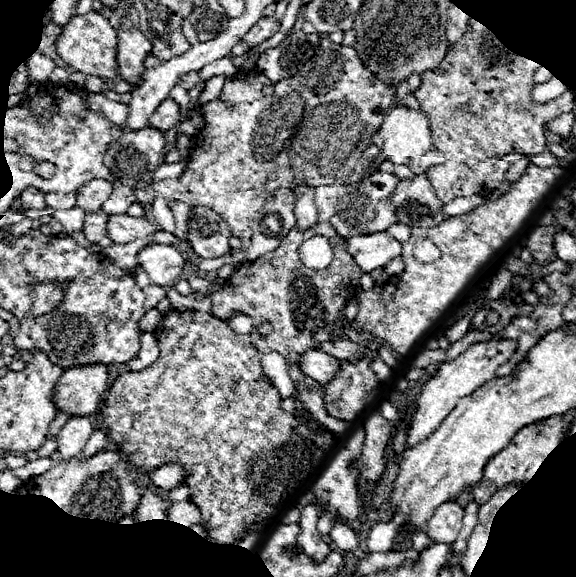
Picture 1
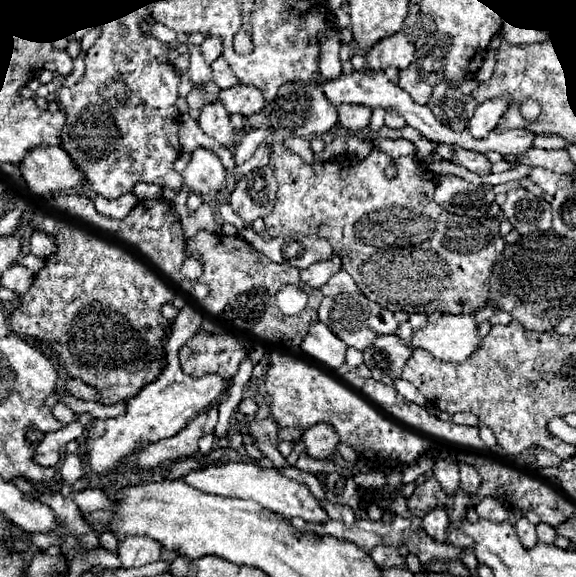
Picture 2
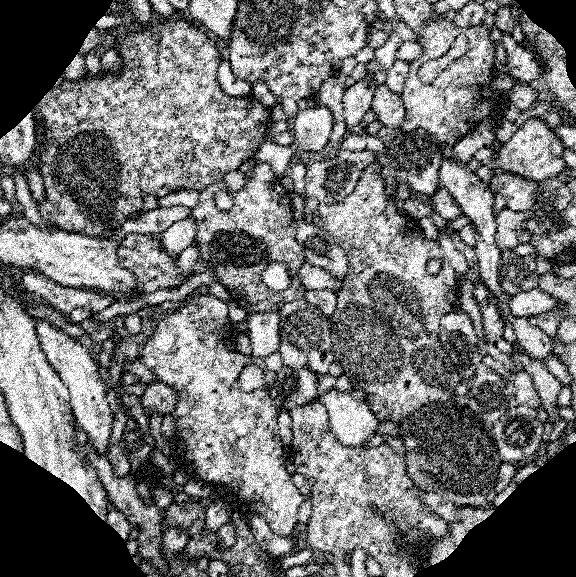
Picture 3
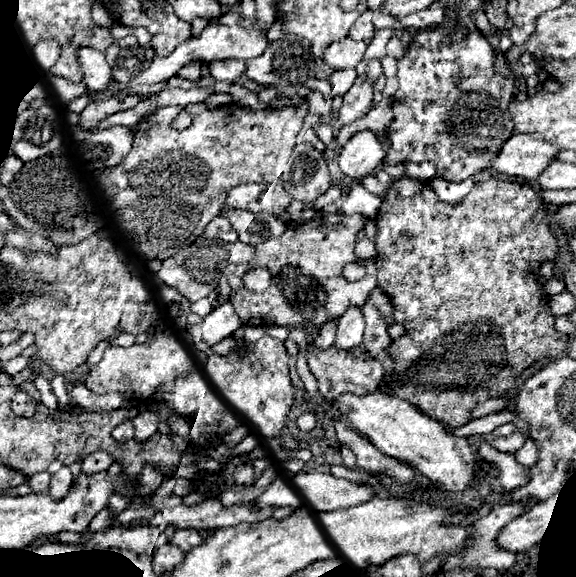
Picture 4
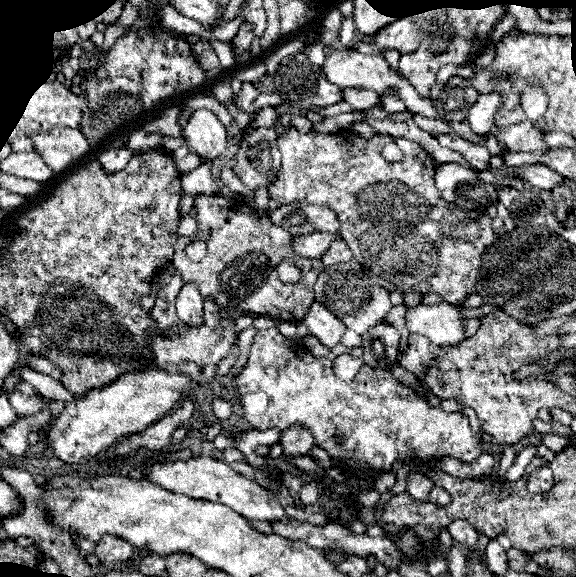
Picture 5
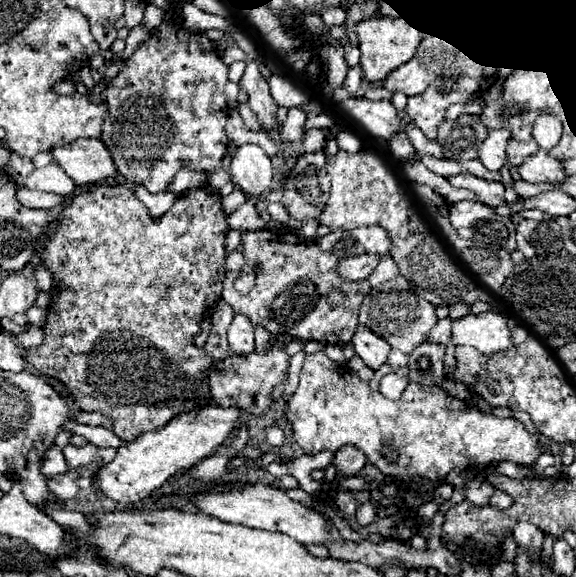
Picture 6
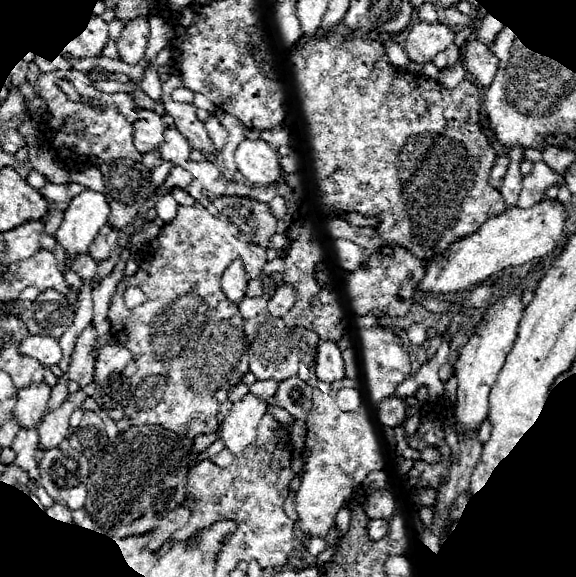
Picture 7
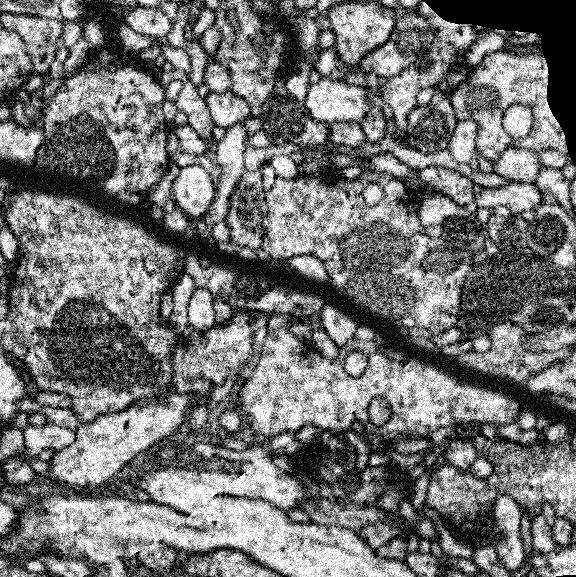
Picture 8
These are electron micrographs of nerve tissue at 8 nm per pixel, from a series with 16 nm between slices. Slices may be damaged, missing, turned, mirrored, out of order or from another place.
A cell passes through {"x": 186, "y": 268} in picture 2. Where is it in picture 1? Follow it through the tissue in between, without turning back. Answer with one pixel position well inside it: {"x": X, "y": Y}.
{"x": 243, "y": 324}

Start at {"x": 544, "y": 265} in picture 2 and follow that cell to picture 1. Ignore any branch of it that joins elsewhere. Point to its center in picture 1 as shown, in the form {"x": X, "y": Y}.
{"x": 401, "y": 28}

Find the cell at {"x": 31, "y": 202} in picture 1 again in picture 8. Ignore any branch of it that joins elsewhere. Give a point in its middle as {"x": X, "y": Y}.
{"x": 211, "y": 39}

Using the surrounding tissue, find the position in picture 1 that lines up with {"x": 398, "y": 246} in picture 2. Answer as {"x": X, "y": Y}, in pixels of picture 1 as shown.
{"x": 294, "y": 132}

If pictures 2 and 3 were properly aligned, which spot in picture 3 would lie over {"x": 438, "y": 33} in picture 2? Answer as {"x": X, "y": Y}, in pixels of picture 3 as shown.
{"x": 561, "y": 211}

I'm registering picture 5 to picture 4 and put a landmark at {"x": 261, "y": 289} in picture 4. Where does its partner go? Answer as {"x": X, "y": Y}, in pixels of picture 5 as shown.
{"x": 284, "y": 281}

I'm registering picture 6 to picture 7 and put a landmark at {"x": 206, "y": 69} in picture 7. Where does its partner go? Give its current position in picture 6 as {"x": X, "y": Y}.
{"x": 201, "y": 77}

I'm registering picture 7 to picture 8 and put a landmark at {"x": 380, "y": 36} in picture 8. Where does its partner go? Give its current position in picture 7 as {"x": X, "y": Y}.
{"x": 4, "y": 223}

